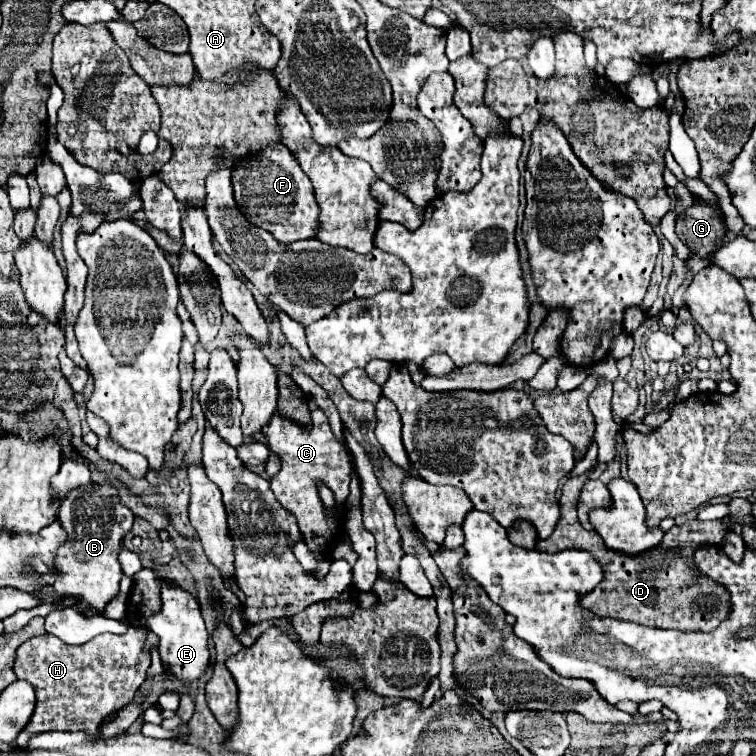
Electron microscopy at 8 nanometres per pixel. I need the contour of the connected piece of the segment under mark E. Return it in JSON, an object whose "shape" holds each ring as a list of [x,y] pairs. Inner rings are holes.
{"shape":[[[163,587],[161,601],[163,601],[163,611],[149,619],[149,627],[161,639],[159,653],[161,653],[161,661],[163,661],[167,673],[175,681],[181,681],[183,685],[187,685],[193,679],[199,679],[209,665],[209,649],[207,649],[209,633],[205,629],[205,621],[201,617],[199,603],[195,601],[195,597],[189,591],[183,591],[181,587]]]}

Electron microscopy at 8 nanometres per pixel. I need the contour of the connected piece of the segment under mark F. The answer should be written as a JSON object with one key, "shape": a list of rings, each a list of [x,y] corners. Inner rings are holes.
{"shape":[[[269,145],[267,149],[249,155],[233,171],[233,191],[241,213],[257,227],[267,229],[281,243],[297,239],[311,239],[321,231],[319,207],[313,195],[311,179],[301,171],[297,157],[283,145]],[[255,157],[255,159],[249,159]]]}

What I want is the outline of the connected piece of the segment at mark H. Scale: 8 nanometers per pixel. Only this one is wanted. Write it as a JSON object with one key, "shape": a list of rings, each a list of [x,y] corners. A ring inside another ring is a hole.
{"shape":[[[129,627],[125,635],[103,633],[83,645],[67,645],[59,637],[45,633],[29,639],[17,649],[13,671],[17,679],[33,685],[37,703],[29,723],[15,739],[15,747],[25,747],[29,737],[43,731],[85,731],[99,735],[99,723],[111,711],[125,707],[151,665],[151,655],[143,651],[145,631]]]}

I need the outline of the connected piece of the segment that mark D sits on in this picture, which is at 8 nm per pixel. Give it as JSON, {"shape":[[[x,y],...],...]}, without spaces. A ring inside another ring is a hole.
{"shape":[[[589,473],[565,481],[559,497],[561,519],[553,535],[549,535],[549,539],[539,541],[535,547],[539,553],[549,553],[549,555],[567,549],[587,551],[597,561],[601,561],[605,579],[589,595],[581,597],[581,607],[585,607],[597,617],[613,617],[657,629],[677,629],[685,633],[715,631],[731,611],[729,591],[725,591],[721,585],[713,581],[693,579],[693,553],[697,553],[697,547],[707,547],[707,545],[719,547],[725,535],[731,531],[731,527],[725,525],[723,521],[687,521],[681,527],[677,525],[671,527],[665,533],[663,541],[657,547],[653,547],[653,551],[645,551],[641,555],[625,555],[621,551],[609,551],[603,545],[603,539],[595,531],[585,531],[577,519],[575,505],[579,499],[581,485],[587,477]]]}

